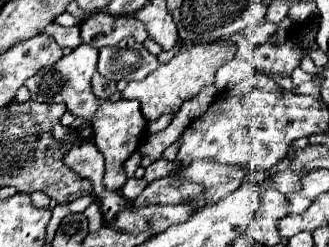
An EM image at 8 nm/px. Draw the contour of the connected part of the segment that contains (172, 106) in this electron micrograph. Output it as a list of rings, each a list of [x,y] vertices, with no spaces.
[[[212,42],[212,44],[186,44],[184,48],[180,48],[180,52],[176,52],[176,56],[168,62],[162,64],[156,72],[152,72],[150,76],[146,76],[142,82],[128,82],[128,86],[122,90],[122,98],[136,98],[142,104],[142,114],[146,120],[156,120],[162,114],[176,114],[182,106],[182,102],[194,98],[204,86],[214,84],[214,74],[216,70],[230,62],[236,54],[236,44],[234,42]]]

